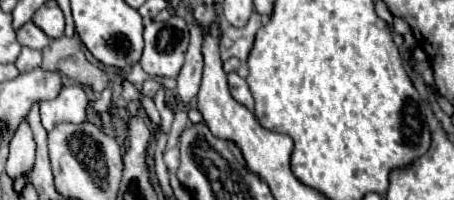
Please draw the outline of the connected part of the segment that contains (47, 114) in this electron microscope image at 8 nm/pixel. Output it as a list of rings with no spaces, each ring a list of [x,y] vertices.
[[[66,85],[52,101],[40,103],[40,117],[46,131],[58,123],[84,123],[88,109],[88,95],[80,85]]]

